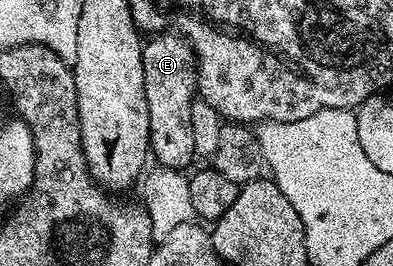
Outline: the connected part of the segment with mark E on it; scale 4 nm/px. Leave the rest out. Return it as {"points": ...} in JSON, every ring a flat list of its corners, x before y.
{"points":[[173,33,152,36,143,46,143,70,145,104,149,107,150,156,154,160,156,157,164,169,190,170,191,160,197,157,191,126,191,105,197,100,199,83,195,50,184,36]]}

